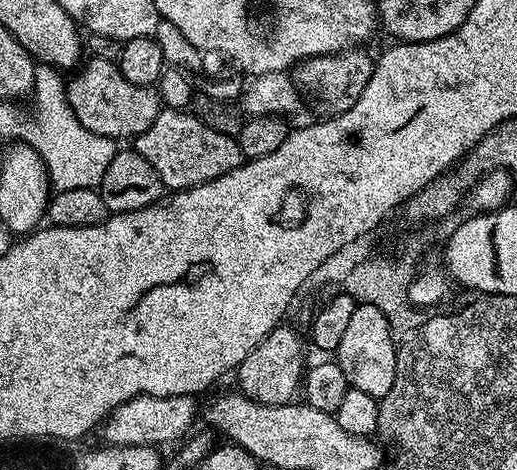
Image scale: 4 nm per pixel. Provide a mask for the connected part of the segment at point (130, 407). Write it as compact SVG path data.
M141 394L132 400L128 400L124 404L120 404L120 408L116 408L107 416L105 422L100 427L100 433L106 437L105 441L111 446L153 446L162 448L165 442L177 443L179 440L187 437L190 425L194 422L194 417L199 417L200 402L197 397L185 394L184 396L148 396Z

